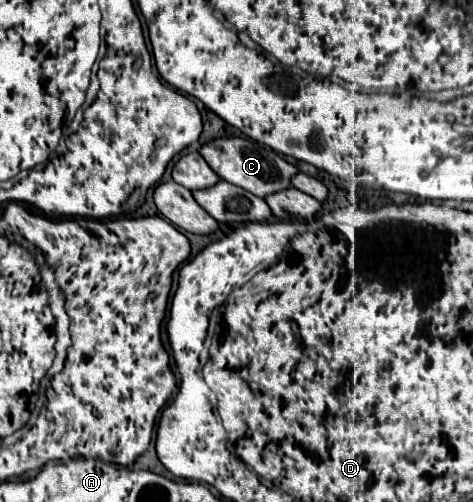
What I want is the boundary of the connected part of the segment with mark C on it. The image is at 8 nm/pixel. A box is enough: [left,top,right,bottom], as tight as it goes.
[200,137,298,197]

